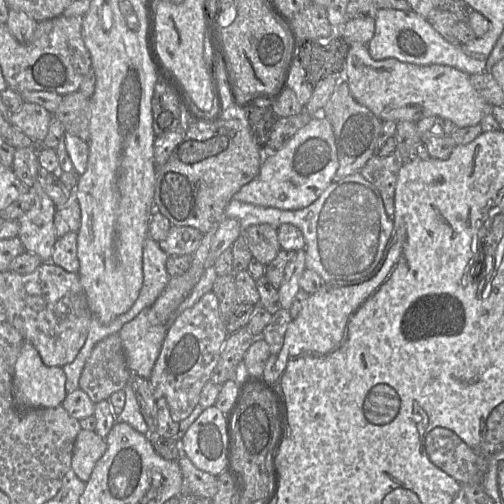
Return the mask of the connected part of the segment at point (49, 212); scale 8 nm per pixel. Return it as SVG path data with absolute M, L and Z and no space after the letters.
M41 176L33 188L33 205L18 220L18 238L26 251L37 255L42 262L51 261L57 240L54 226L56 206L42 187Z

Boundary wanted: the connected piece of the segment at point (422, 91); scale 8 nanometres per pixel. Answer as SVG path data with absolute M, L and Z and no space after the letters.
M351 43L343 78L348 83L354 99L382 121L416 123L425 117L438 116L452 121L457 127L467 127L480 124L481 119L490 113L490 105L477 93L470 82L470 75L465 72L447 65L417 65L395 58L374 60L367 45L362 43Z

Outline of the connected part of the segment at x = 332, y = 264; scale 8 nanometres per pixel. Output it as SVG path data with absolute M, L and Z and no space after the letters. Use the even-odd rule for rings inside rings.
M360 172L332 182L308 207L301 210L280 210L261 207L231 199L224 217L239 221L242 231L252 225L268 224L278 229L282 224L292 224L303 234L306 243L306 269L316 272L324 282L351 282L371 275L379 265L384 249L393 230L393 220L387 215L379 190Z

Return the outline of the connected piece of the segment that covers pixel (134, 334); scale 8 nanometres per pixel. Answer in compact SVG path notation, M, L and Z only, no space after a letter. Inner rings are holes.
M151 307L144 308L134 319L123 325L118 335L121 339L126 364L132 373L149 379L168 328L170 327L167 327L167 324L162 324L158 320Z

